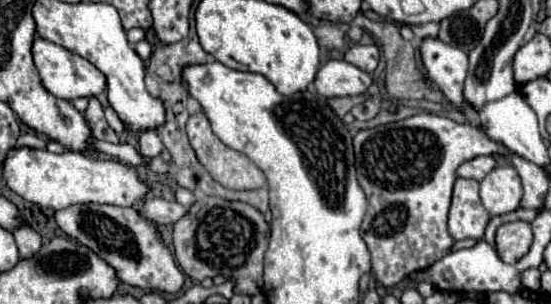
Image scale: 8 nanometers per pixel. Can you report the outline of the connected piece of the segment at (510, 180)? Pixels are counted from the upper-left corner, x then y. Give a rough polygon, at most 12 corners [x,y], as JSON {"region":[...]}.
{"region":[[511,165],[481,181],[481,203],[491,217],[515,211],[521,179]]}

